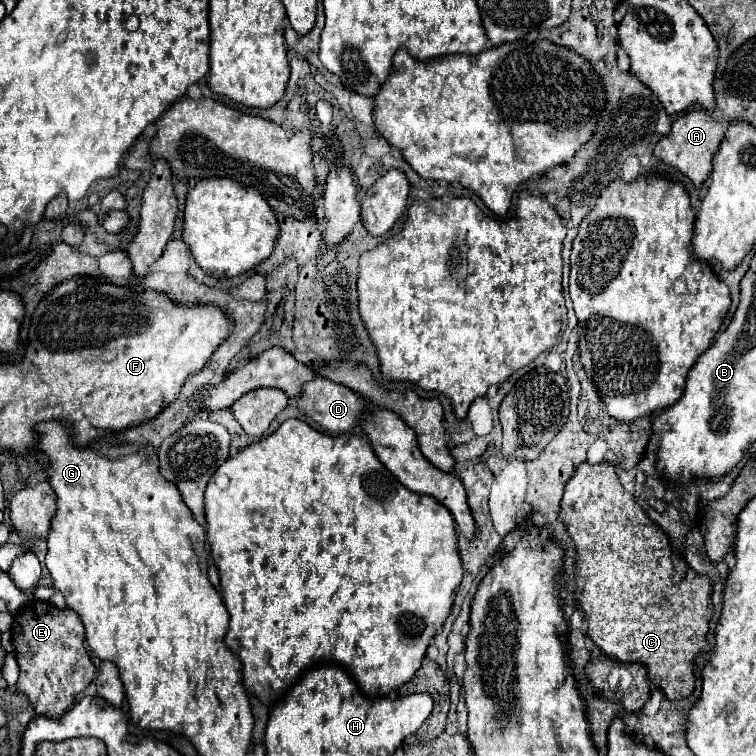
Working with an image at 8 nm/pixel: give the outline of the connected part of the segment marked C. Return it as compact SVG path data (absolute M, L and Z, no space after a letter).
M611 462L579 464L577 474L565 486L561 502L561 520L577 546L575 596L589 624L589 638L607 656L613 656L621 662L645 664L649 670L649 678L657 688L665 692L669 700L689 696L695 686L693 660L699 652L707 648L705 636L709 628L709 618L713 616L713 586L709 576L693 572L685 558L671 548L667 534L655 522L651 522L647 512L635 502L635 498L623 490Z

